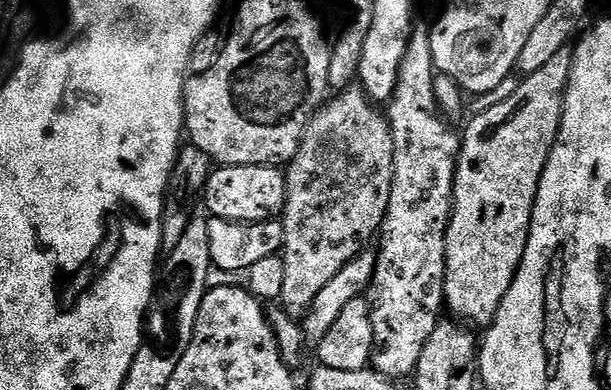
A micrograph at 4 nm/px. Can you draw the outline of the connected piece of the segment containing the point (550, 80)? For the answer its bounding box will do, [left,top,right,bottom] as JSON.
[442,47,573,326]

